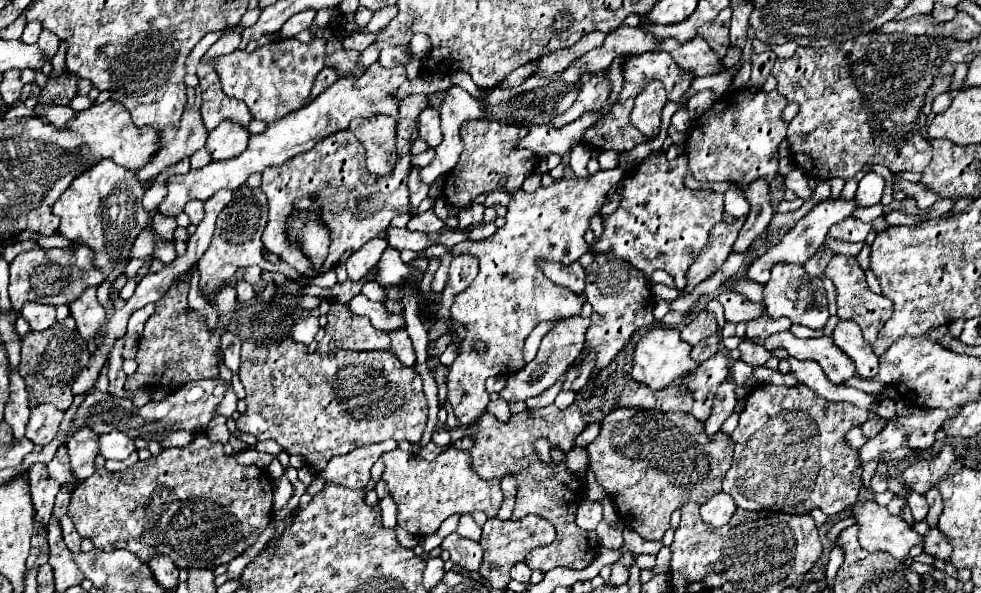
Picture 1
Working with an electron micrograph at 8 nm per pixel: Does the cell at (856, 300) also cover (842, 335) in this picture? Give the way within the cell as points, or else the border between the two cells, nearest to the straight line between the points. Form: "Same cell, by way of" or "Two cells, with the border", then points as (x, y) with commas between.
Two cells, with the border (840, 319), (844, 321), (853, 321), (854, 323), (857, 323), (861, 327), (863, 338), (867, 342), (869, 342), (869, 344), (872, 344)

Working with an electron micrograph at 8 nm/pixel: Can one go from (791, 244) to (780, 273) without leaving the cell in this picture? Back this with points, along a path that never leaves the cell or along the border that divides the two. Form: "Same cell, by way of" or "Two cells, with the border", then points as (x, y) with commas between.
Two cells, with the border (764, 285), (768, 283), (768, 281), (770, 280), (770, 271), (775, 264), (784, 262), (804, 265)

